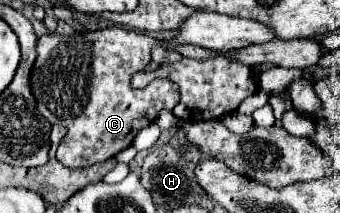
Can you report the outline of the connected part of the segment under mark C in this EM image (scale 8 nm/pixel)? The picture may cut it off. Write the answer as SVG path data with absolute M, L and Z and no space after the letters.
M102 29L90 33L74 35L42 35L36 43L36 61L32 65L30 89L36 97L36 109L46 117L48 123L58 123L66 127L66 137L60 141L56 159L68 169L80 169L94 163L102 163L114 157L118 151L132 145L136 133L158 117L162 109L174 109L180 101L179 88L168 79L155 79L143 89L132 89L132 75L144 71L150 63L150 53L154 47L164 47L164 41L158 41L146 33L128 31L128 29Z

